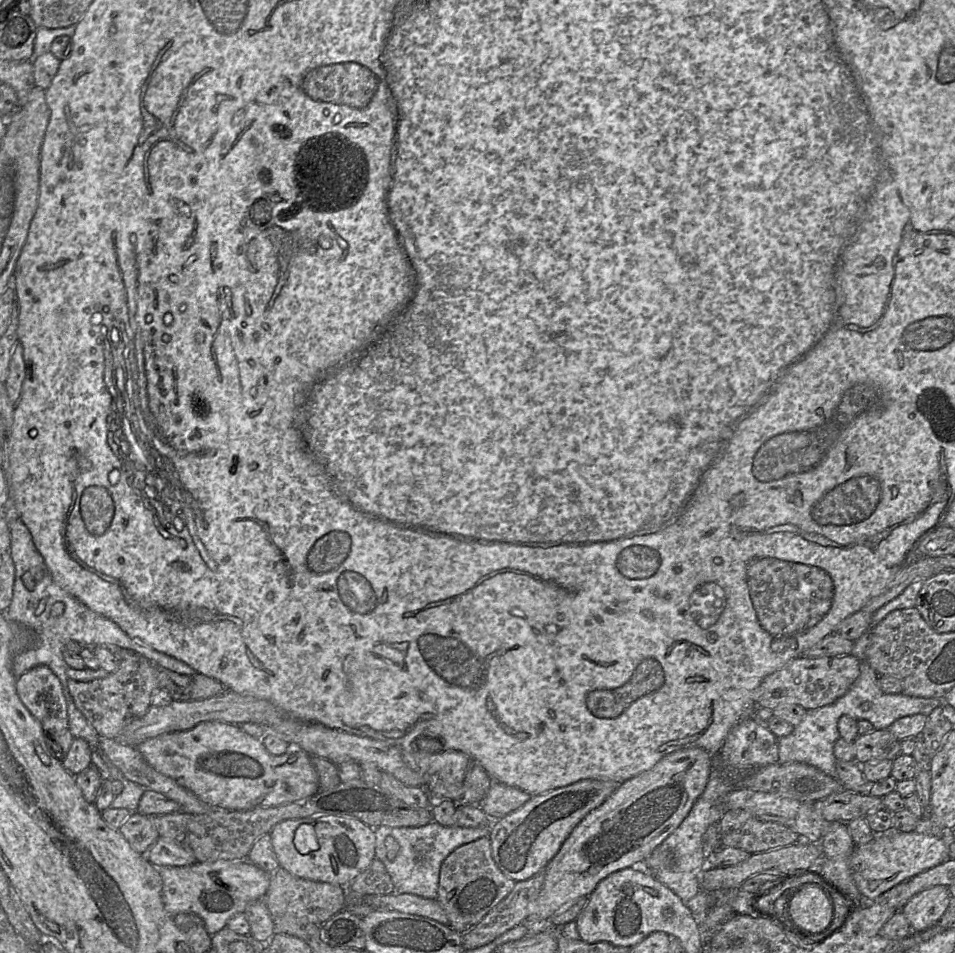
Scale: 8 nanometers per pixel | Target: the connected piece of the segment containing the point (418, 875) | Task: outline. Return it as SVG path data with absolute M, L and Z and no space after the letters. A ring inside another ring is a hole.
M432 821L422 827L379 826L373 830L375 833L375 857L385 866L392 880L394 892L397 894L412 894L426 899L436 899L440 868L446 857L462 845L479 838L489 837L491 826L465 828L455 825L445 827ZM389 836L399 844L399 852L393 860L387 859L386 856L385 839Z

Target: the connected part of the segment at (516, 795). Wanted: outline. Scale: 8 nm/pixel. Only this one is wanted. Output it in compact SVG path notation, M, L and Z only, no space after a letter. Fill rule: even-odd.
M493 781L479 806L489 818L499 820L522 807L530 797L530 794L519 788Z

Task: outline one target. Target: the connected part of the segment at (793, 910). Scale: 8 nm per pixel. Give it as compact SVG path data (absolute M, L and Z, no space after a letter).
M803 884L788 904L788 921L806 935L830 926L835 914L832 894L821 884Z

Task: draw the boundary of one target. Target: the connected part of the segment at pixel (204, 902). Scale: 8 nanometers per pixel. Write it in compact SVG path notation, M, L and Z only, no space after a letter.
M247 860L195 862L189 866L160 867L158 871L163 882L162 899L166 911L174 917L180 913L198 915L204 921L205 929L210 935L226 927L229 919L235 914L244 913L252 901L263 899L270 884L270 874Z

